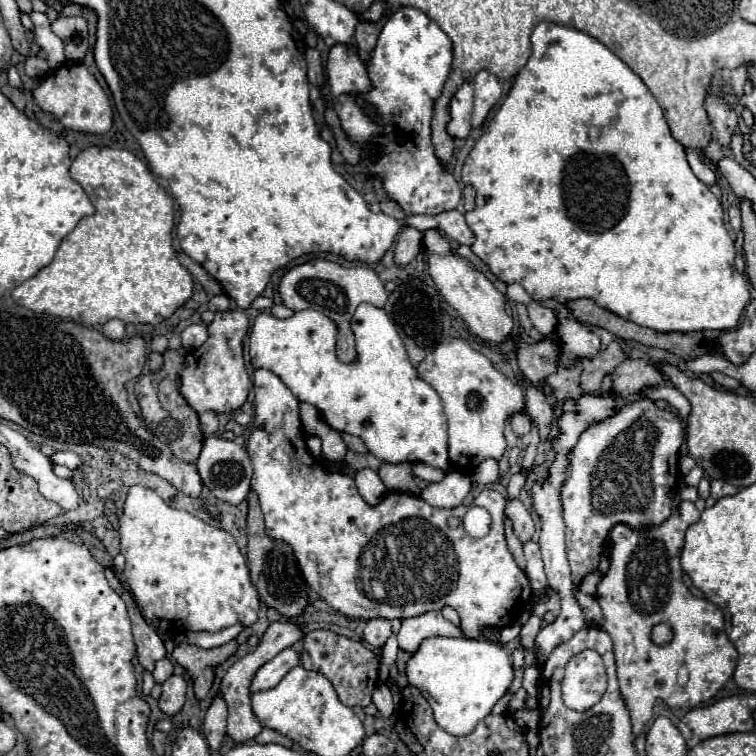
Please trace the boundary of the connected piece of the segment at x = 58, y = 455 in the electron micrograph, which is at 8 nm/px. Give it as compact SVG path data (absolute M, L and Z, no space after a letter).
M55 452L55 454L51 456L51 462L61 464L61 466L67 466L67 468L71 468L71 470L83 466L83 460L81 460L79 454L75 454L75 452Z

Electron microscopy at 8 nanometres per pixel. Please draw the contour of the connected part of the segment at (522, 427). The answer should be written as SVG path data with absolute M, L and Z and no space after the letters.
M523 412L513 414L513 416L511 416L511 428L513 428L513 432L515 432L517 436L527 434L527 432L531 430L531 420L529 420L529 416L523 414Z

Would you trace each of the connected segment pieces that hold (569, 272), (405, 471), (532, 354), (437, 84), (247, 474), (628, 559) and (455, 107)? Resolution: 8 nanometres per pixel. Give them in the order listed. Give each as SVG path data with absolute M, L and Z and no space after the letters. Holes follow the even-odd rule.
M541 22L531 34L531 42L533 54L529 62L517 74L507 98L503 100L487 130L477 140L475 148L463 164L463 182L471 184L477 192L477 208L465 214L469 228L475 232L471 250L483 262L487 262L495 276L499 276L505 284L521 284L533 300L557 298L559 302L563 302L575 298L591 298L617 316L623 316L625 320L631 320L639 326L655 328L657 332L701 332L735 328L741 320L745 304L751 298L747 280L733 268L735 246L723 224L723 206L709 190L709 186L693 174L687 162L685 148L671 136L669 126L663 118L663 110L645 82L605 44L581 30L559 26L553 22Z
M385 462L379 466L377 472L391 492L407 492L407 494L415 494L415 496L421 494L421 488L413 480L409 462L403 462L403 464L387 464Z
M515 334L511 336L511 340L517 342L515 354L517 354L519 370L533 384L541 384L541 380L545 380L549 374L553 374L557 370L557 366L559 366L559 346L553 340L543 338L535 344L525 344Z
M405 6L405 8L401 8L401 10L397 10L397 12L393 12L393 14L389 16L389 20L385 22L385 26L383 26L383 30L381 30L381 34L379 34L379 40L377 40L377 44L375 44L375 48L373 48L373 54L371 54L371 58L367 60L367 72L369 72L369 78L371 78L371 90L365 92L365 94L355 94L355 96L353 96L353 94L341 94L341 96L333 98L333 108L335 108L335 112L337 112L339 120L341 120L341 128L343 128L343 132L347 134L347 138L349 138L351 142L355 142L355 144L371 144L371 146L377 146L377 148L379 148L379 150L373 152L373 154L375 154L375 160L369 160L369 154L363 154L361 160L359 160L359 164L355 164L355 166L353 166L353 164L345 164L345 170L347 170L349 174L353 174L357 180L367 180L369 176L381 178L387 196L389 196L391 200L395 200L397 206L399 206L405 214L431 214L431 216L435 216L435 214L439 214L439 212L457 208L457 204L461 202L461 186L459 186L457 180L453 178L449 166L439 162L439 158L435 156L433 142L431 142L433 104L435 104L435 100L439 98L439 94L441 94L441 90L443 90L443 84L445 84L445 80L447 80L447 76L449 76L451 60L453 60L453 42L451 42L451 38L449 38L425 12L421 12L421 10L417 10L417 8L411 8L411 6ZM367 104L371 104L371 106L375 108L377 118L371 118L371 116L365 112L365 106L367 106Z
M205 438L203 442L203 450L199 454L199 460L197 460L197 470L199 470L199 476L203 480L203 484L219 498L219 500L225 500L229 504L239 504L247 498L247 492L249 492L249 482L251 482L251 476L253 476L253 466L251 466L251 460L247 456L247 450L229 450L229 440L223 440L223 438ZM227 458L227 466L223 466L223 460Z
M681 502L679 510L661 526L631 530L617 524L611 530L611 566L597 586L595 598L605 616L603 628L613 640L619 686L631 712L635 736L651 718L655 700L661 698L673 708L691 710L711 700L733 676L737 666L737 650L725 634L721 608L693 596L681 578L679 556L685 530L699 516L701 512L693 502ZM655 624L671 626L673 640L669 644L657 646L651 640L651 628Z
M465 82L451 100L451 122L447 132L453 138L467 138L471 132L471 108L473 108L473 84Z

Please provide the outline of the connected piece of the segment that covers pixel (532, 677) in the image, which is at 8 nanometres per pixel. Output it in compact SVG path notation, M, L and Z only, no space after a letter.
M525 666L525 670L523 670L523 688L527 690L529 696L537 696L539 682L541 682L539 668L537 666Z

